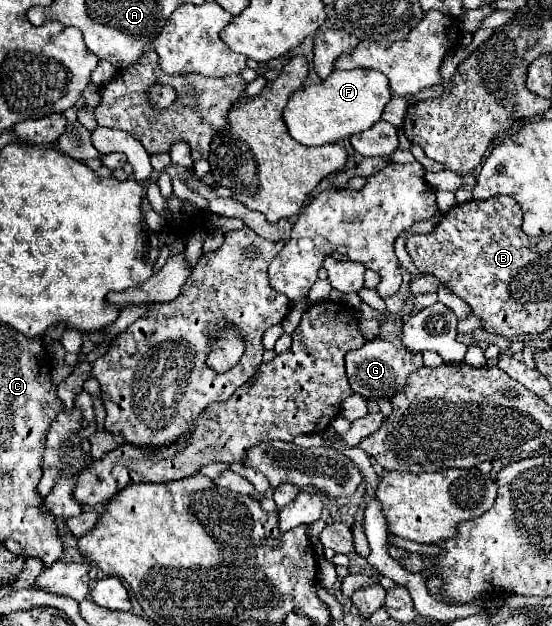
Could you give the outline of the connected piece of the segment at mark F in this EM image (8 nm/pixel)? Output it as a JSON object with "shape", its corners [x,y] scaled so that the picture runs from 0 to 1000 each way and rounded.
{"shape":[[[605,110],[591,129],[551,139],[525,155],[522,168],[514,171],[514,196],[522,212],[547,232],[612,228],[674,203],[688,190],[707,155],[710,145],[696,117],[678,110]]]}

